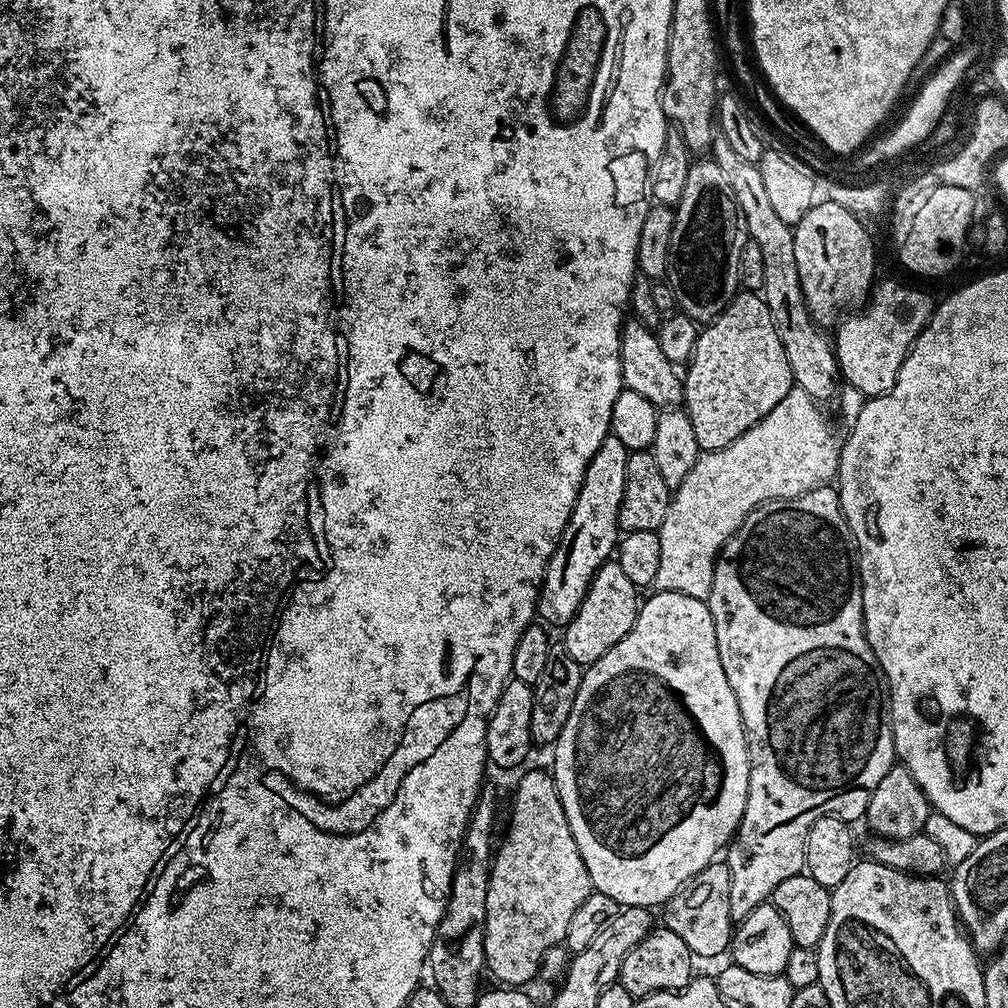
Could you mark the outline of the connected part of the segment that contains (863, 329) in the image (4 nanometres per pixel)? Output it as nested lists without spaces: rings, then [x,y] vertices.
[[[883,280],[873,287],[863,307],[845,315],[834,328],[836,365],[840,368],[843,383],[858,390],[865,398],[886,394],[896,385],[902,362],[906,362],[908,351],[930,322],[934,311],[934,300],[922,289],[899,284],[896,280]]]

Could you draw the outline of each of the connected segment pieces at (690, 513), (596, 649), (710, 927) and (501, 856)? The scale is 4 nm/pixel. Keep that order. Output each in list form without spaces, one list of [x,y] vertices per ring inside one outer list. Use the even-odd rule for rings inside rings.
[[[793,386],[786,398],[782,398],[782,402],[778,402],[778,406],[766,414],[766,418],[734,438],[730,446],[703,453],[698,462],[694,462],[694,470],[690,470],[690,474],[672,492],[672,501],[666,510],[666,522],[662,522],[659,530],[662,562],[658,564],[658,574],[654,574],[652,588],[655,591],[677,592],[707,601],[718,557],[723,553],[729,538],[740,529],[745,518],[759,504],[789,500],[815,488],[831,485],[837,479],[842,440],[836,437],[835,430],[828,425],[820,408],[821,405],[812,400],[806,390]]]
[[[614,558],[607,560],[598,570],[598,574],[594,574],[586,598],[582,598],[582,606],[578,606],[578,614],[574,614],[569,624],[563,625],[564,651],[582,666],[598,662],[598,658],[602,658],[602,654],[606,654],[610,646],[622,642],[622,638],[630,634],[640,613],[641,603],[641,593],[634,586],[634,582],[626,578],[620,563]]]
[[[727,863],[707,864],[687,884],[683,884],[662,906],[663,927],[669,928],[692,951],[693,957],[720,956],[729,951],[734,931],[730,914],[730,870]]]
[[[536,768],[533,772],[528,772],[524,776],[524,780],[520,780],[516,784],[516,797],[512,800],[512,825],[508,828],[508,837],[504,841],[499,841],[498,847],[494,852],[495,856],[492,861],[492,873],[490,874],[490,886],[486,890],[486,930],[484,931],[484,962],[487,971],[492,972],[493,981],[496,982],[520,982],[516,980],[532,980],[535,978],[535,972],[539,970],[540,963],[544,960],[544,955],[551,950],[555,944],[563,945],[566,940],[566,934],[570,930],[570,918],[572,911],[578,910],[578,906],[582,906],[582,902],[586,902],[590,891],[590,881],[588,879],[588,871],[586,870],[586,862],[582,862],[582,854],[578,850],[578,846],[572,842],[570,834],[570,822],[564,820],[564,811],[562,810],[562,802],[560,797],[556,795],[556,781],[551,779],[547,771],[544,772],[540,768]]]

